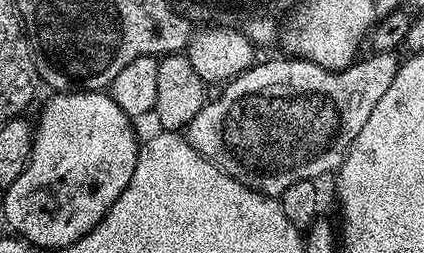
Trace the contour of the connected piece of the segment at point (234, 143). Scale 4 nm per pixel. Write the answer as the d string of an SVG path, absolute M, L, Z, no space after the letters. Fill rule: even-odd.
M370 52L368 56L362 56L354 61L351 68L342 72L340 76L338 70L324 69L313 61L302 61L300 59L258 60L250 65L248 69L242 71L238 77L234 77L232 81L228 82L222 88L225 90L214 101L213 98L206 100L205 106L199 111L199 115L195 115L195 119L191 119L191 123L187 126L189 145L195 147L195 151L199 151L199 155L203 155L210 163L218 165L231 179L235 179L239 183L259 191L264 197L274 199L280 198L281 193L287 191L287 187L291 187L291 183L299 183L300 181L316 182L318 180L317 177L325 177L328 173L330 175L336 174L340 170L341 164L345 161L345 156L351 147L351 143L359 135L359 131L363 131L363 123L367 123L371 111L375 111L375 103L379 103L379 99L383 99L383 91L387 91L387 87L391 87L391 79L395 79L399 68L399 57L397 57L398 54L396 52Z

